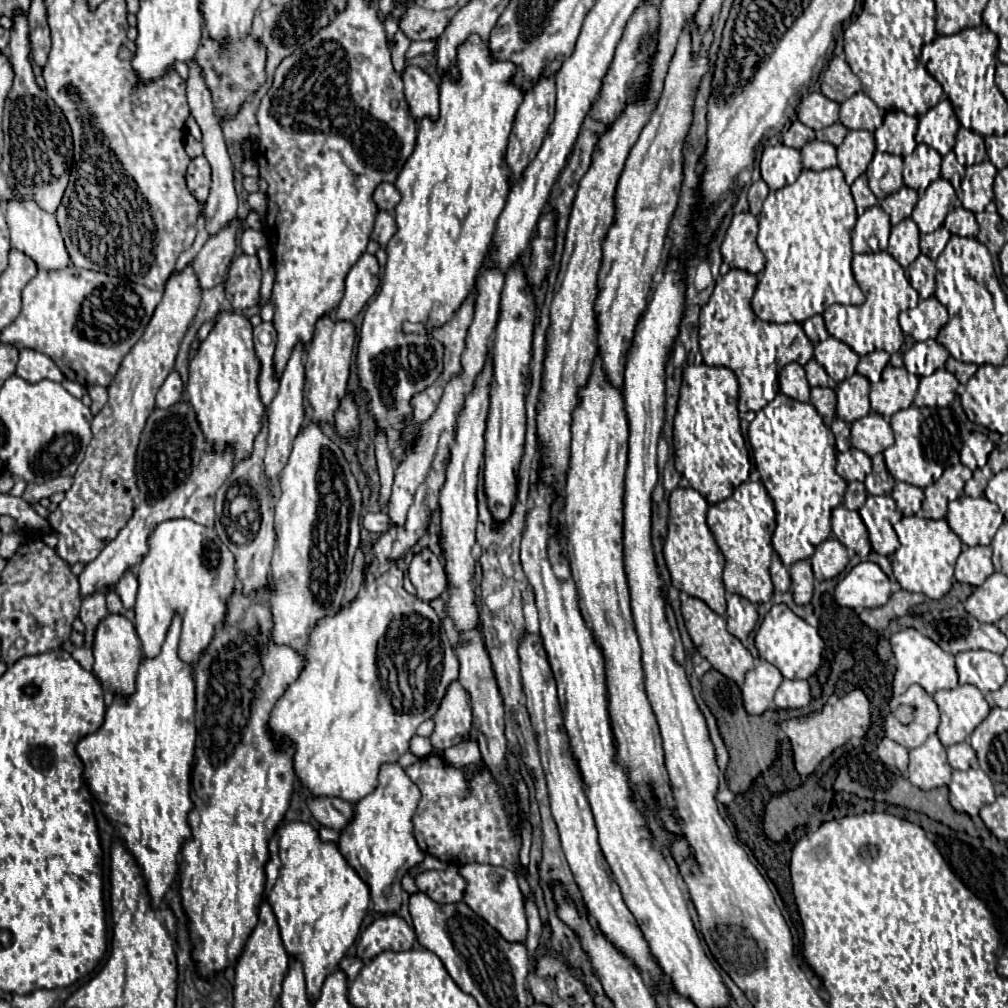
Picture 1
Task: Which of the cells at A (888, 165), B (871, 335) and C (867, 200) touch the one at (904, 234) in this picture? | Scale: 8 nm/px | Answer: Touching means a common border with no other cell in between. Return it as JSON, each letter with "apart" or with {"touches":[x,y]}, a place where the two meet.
{"A":"apart","B":{"touches":[895,259]},"C":"apart"}

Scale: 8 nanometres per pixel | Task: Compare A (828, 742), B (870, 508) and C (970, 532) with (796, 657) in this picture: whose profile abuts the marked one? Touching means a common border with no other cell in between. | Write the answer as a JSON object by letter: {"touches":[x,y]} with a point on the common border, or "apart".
{"A":"apart","B":"apart","C":"apart"}

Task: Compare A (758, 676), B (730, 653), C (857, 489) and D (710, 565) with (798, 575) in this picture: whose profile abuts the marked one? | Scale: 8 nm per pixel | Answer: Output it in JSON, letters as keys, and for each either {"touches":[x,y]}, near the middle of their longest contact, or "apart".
{"A":"apart","B":"apart","C":"apart","D":"apart"}

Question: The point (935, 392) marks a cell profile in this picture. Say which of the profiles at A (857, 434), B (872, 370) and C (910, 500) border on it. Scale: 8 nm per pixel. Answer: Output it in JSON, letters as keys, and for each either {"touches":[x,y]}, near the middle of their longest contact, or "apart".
{"A":"apart","B":"apart","C":"apart"}

